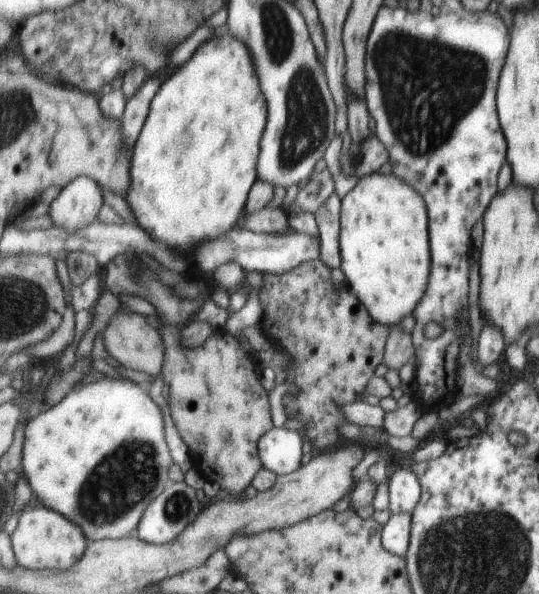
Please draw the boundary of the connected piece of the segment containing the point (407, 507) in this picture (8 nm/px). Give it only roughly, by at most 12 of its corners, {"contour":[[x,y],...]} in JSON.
{"contour":[[411,468],[390,477],[392,514],[413,514],[423,486]]}

